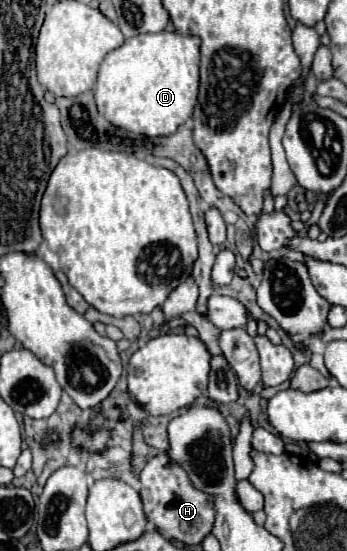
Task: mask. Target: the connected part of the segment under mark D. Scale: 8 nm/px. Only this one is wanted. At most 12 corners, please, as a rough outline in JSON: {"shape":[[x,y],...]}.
{"shape":[[142,33],[110,51],[96,105],[172,135],[198,97],[200,39]]}

